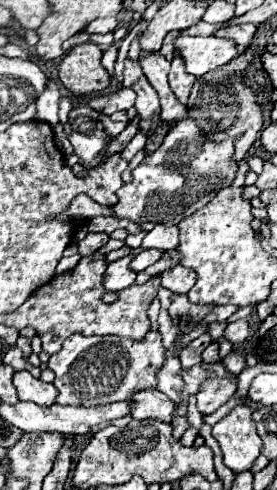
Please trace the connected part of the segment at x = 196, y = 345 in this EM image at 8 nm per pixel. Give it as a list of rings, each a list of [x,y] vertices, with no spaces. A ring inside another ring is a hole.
[[[206,332],[206,334],[202,334],[202,336],[198,336],[196,340],[192,340],[182,352],[180,352],[180,362],[182,362],[182,368],[192,368],[194,364],[198,364],[198,362],[202,362],[202,358],[200,358],[200,354],[204,352],[204,348],[210,344],[210,334]]]

